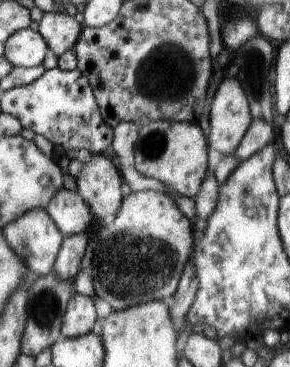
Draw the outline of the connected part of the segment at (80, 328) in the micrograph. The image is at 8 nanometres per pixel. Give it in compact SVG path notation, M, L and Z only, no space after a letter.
M75 293L69 299L67 314L64 315L61 327L62 338L77 338L81 334L88 334L97 322L93 298L81 293Z

